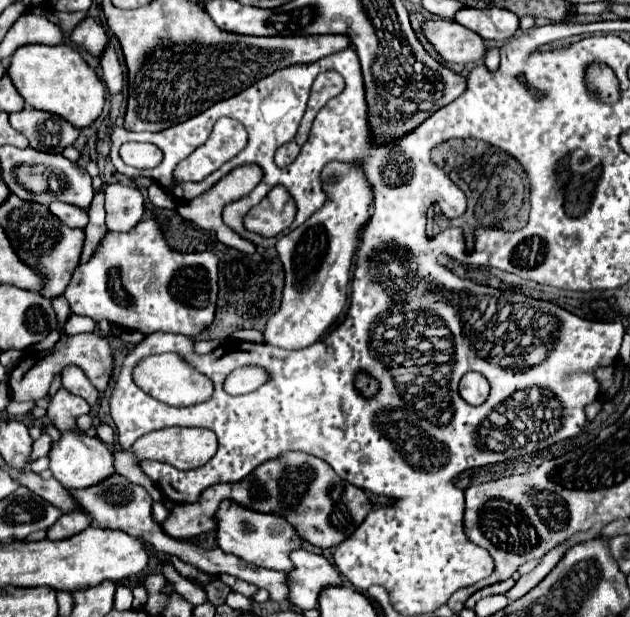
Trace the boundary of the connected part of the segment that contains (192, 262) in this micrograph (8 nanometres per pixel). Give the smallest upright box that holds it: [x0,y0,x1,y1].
[64,219,218,337]

